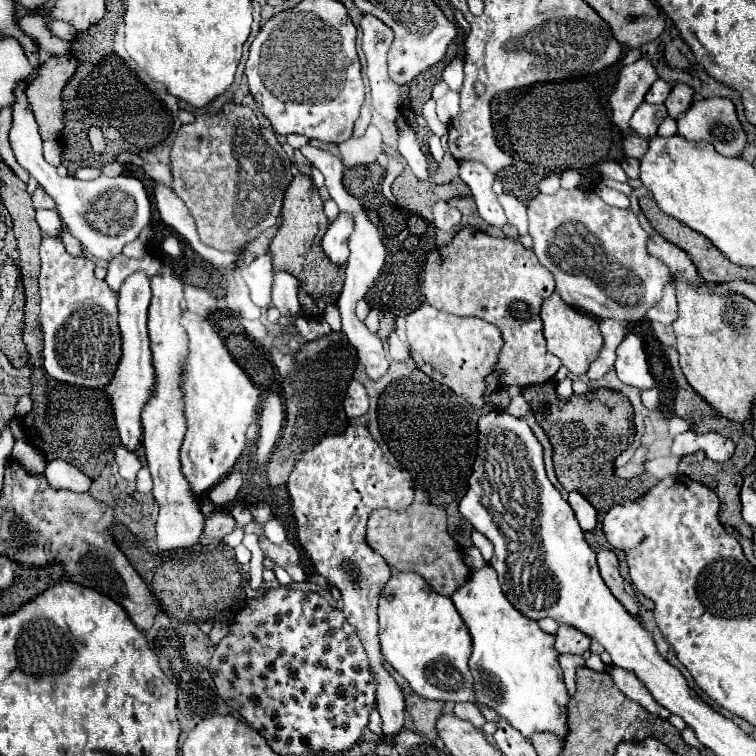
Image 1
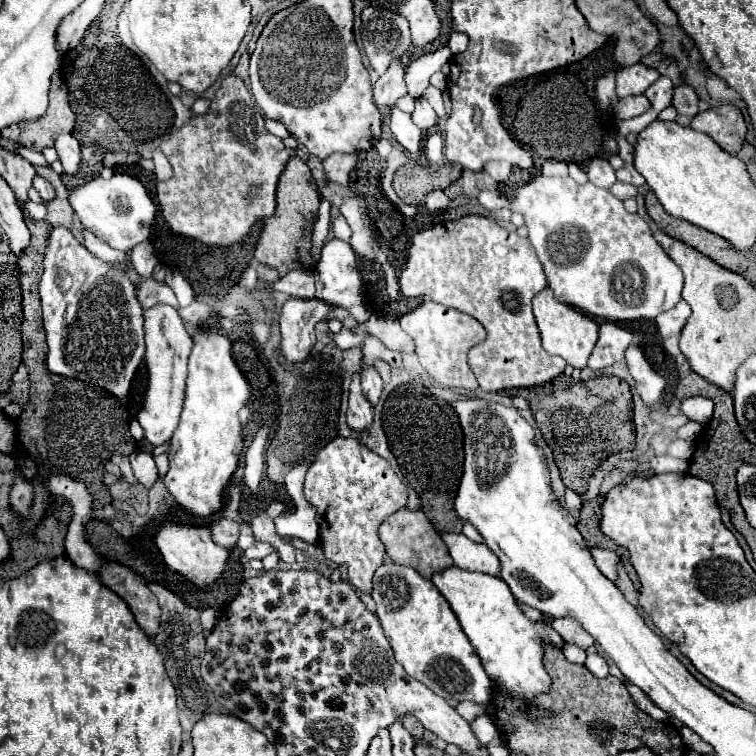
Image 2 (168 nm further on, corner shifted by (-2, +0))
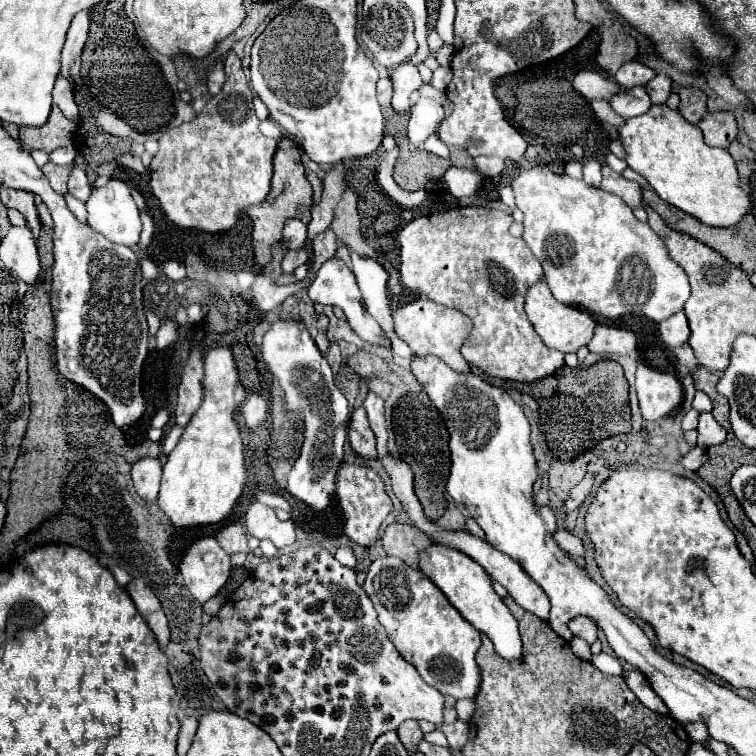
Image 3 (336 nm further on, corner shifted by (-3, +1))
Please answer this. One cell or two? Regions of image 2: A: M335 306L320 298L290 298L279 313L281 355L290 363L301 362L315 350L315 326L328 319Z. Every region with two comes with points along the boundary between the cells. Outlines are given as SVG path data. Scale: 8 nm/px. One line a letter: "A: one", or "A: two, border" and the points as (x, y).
A: one

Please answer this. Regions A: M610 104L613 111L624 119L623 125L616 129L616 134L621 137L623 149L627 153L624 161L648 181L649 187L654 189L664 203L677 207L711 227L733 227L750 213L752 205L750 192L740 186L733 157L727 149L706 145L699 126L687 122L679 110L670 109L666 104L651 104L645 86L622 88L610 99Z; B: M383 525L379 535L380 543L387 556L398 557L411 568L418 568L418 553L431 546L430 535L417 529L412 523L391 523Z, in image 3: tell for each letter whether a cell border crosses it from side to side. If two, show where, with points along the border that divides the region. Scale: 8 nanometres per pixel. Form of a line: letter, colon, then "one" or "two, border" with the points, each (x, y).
A: two, border (651, 104), (644, 112), (624, 120)
B: one

